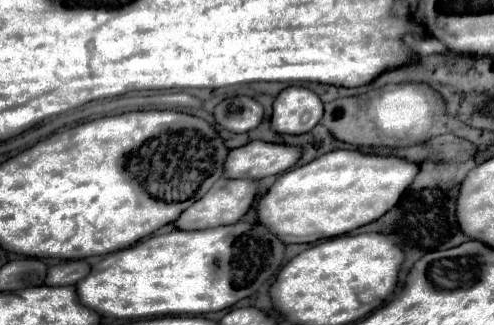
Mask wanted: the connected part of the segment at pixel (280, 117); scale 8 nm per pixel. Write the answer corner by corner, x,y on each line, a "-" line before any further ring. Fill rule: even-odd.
287,87
283,89
273,103
271,127
277,133
299,135
311,131
323,117
323,103
317,93
307,87
-
309,113
309,119
303,121
303,115

